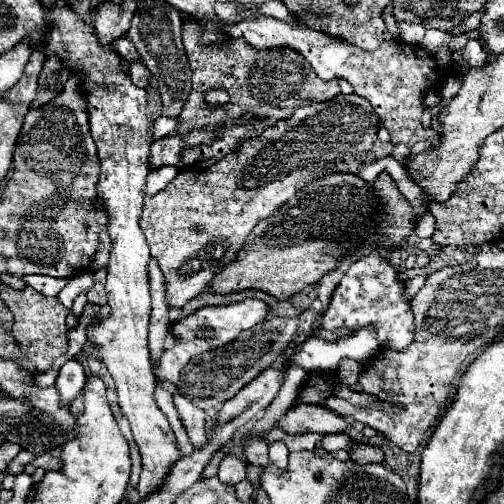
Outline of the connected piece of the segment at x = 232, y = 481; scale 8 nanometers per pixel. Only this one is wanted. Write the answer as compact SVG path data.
M229 454L229 456L225 456L225 458L221 460L221 464L219 464L219 474L217 474L217 476L219 476L219 480L221 480L223 484L235 486L237 482L241 482L241 480L245 478L247 466L249 466L249 464L247 464L245 460Z

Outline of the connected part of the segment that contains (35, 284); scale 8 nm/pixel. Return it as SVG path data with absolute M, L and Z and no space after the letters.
M41 274L23 276L23 282L27 286L31 286L33 290L41 292L43 296L57 296L67 284L67 280L59 280L59 278L53 278L53 276L41 276Z

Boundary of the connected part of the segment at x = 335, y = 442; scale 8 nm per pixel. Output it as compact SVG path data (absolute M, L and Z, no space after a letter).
M325 434L321 440L321 448L327 452L335 452L341 448L347 450L347 448L351 448L351 444L353 444L353 440L345 434Z

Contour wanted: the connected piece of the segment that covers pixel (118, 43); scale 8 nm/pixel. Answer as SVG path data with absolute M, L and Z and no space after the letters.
M127 38L115 40L115 42L111 44L111 48L117 50L117 54L119 54L121 58L125 58L125 60L139 60L139 54L137 54L135 46L133 46L131 40L127 40Z

